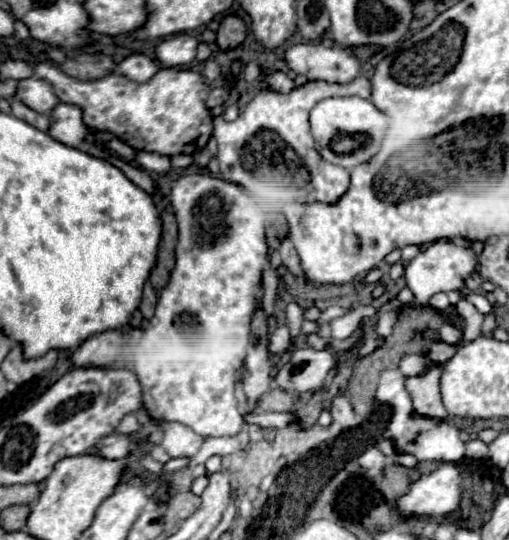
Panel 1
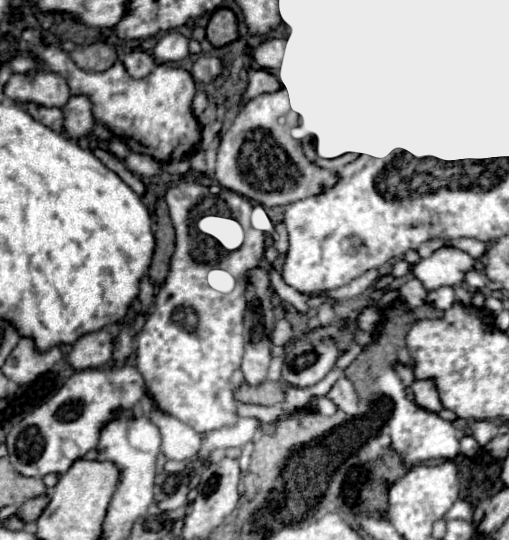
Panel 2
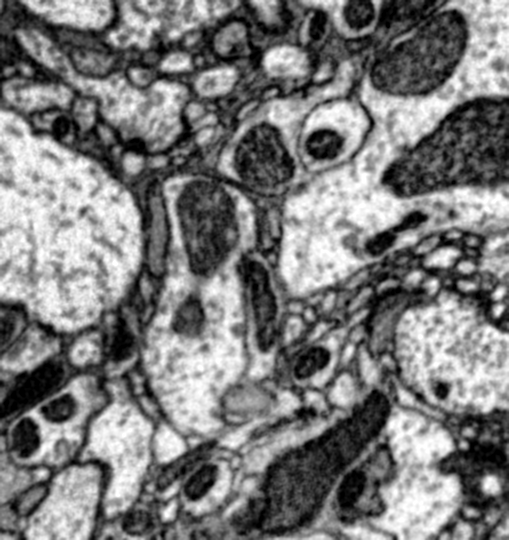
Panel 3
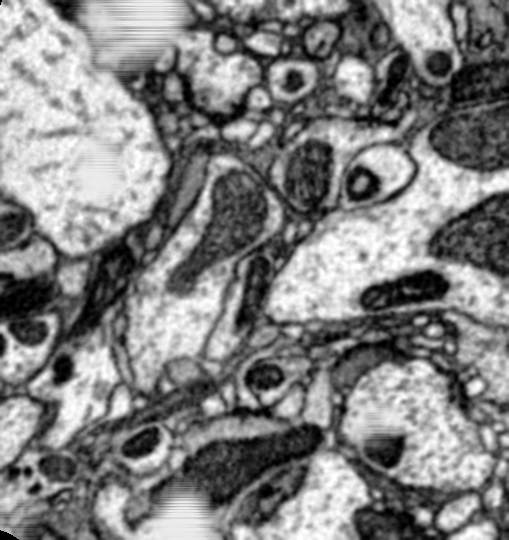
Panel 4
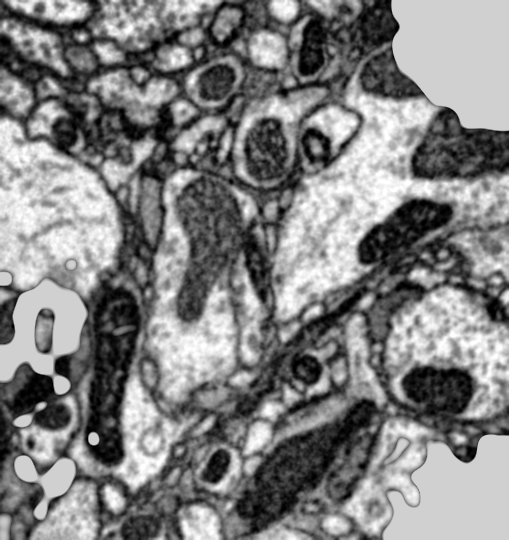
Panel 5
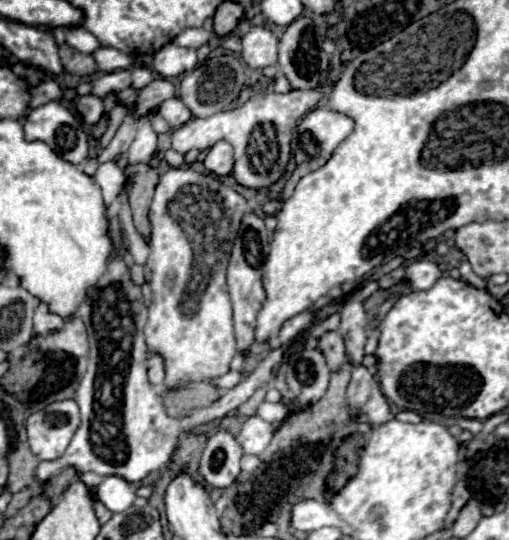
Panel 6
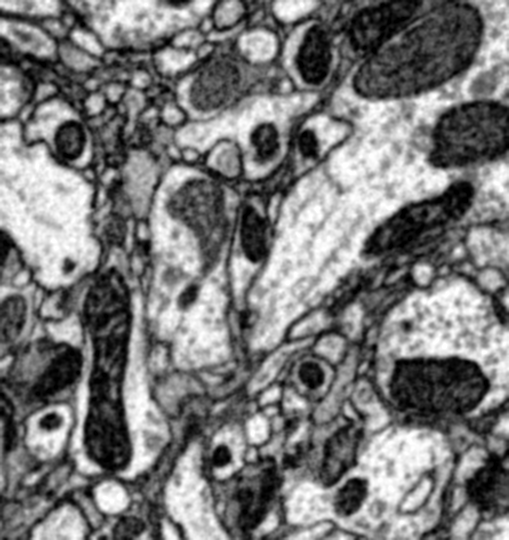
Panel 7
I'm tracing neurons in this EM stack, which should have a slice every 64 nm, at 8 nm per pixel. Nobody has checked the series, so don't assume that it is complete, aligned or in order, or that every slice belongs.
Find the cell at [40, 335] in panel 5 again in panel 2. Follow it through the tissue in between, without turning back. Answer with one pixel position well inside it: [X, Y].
[25, 365]

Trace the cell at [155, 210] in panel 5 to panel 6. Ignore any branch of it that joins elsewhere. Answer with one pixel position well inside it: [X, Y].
[143, 180]

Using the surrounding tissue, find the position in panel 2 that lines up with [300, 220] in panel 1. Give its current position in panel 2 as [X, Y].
[297, 223]

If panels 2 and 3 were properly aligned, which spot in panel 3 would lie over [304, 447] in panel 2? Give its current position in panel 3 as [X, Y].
[301, 457]

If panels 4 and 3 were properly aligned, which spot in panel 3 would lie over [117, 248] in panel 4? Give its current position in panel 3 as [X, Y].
[116, 305]

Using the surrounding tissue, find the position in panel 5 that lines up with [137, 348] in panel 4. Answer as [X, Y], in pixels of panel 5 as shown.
[171, 391]

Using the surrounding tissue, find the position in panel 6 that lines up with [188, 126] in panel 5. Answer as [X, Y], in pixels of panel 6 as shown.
[186, 128]

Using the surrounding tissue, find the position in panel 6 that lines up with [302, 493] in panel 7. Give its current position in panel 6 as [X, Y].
[299, 502]

